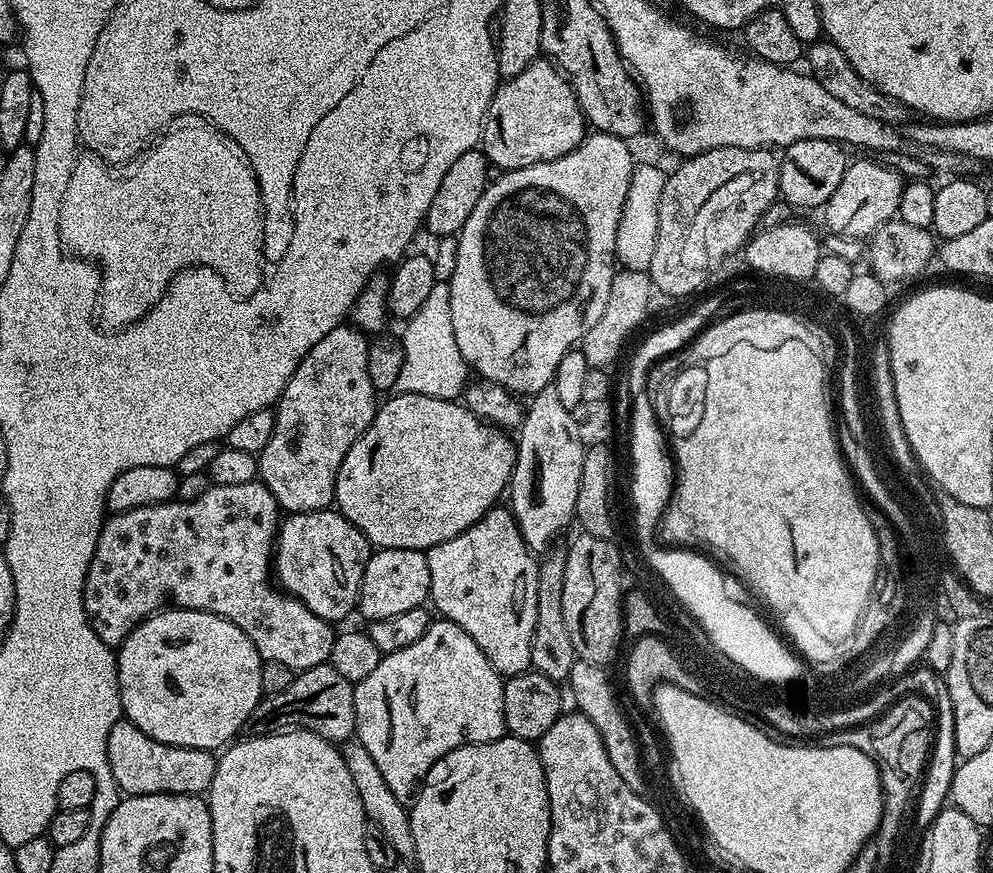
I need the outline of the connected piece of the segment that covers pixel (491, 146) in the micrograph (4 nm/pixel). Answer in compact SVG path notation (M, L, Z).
M538 58L522 74L507 77L497 87L484 115L482 151L489 165L497 164L500 170L525 168L570 154L585 135L586 121L568 79L551 60Z

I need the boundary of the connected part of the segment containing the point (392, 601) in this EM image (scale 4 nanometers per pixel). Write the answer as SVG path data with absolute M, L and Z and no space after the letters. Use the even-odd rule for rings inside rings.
M382 548L373 551L366 562L366 570L362 574L358 612L361 612L368 622L394 618L394 614L421 607L429 596L430 570L427 555L418 550Z

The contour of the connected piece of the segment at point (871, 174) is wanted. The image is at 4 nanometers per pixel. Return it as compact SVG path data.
M853 159L849 163L846 174L842 174L842 182L838 182L838 190L830 194L828 203L822 209L831 235L844 235L846 238L860 240L871 238L884 223L899 213L905 181L895 169L879 159L868 159L872 160Z

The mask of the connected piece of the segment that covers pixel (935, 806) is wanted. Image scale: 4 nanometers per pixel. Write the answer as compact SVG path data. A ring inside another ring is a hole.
M927 666L917 667L915 670L901 675L898 683L909 693L924 697L932 705L934 713L934 743L928 758L926 771L922 777L922 783L918 788L918 799L914 804L914 814L916 812L917 822L921 826L927 826L934 822L934 818L946 807L950 800L952 779L958 763L956 747L954 746L954 706L950 702L947 679L941 673L933 672Z

